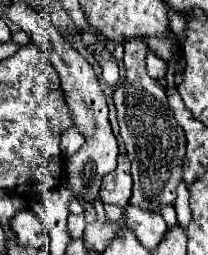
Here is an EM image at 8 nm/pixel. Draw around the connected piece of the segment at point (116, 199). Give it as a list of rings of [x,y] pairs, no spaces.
[[[120,154],[118,156],[118,168],[112,174],[104,176],[104,180],[102,180],[100,198],[102,198],[102,202],[126,208],[128,200],[130,200],[130,194],[132,194],[130,190],[132,190],[130,162],[128,162],[126,154]]]

